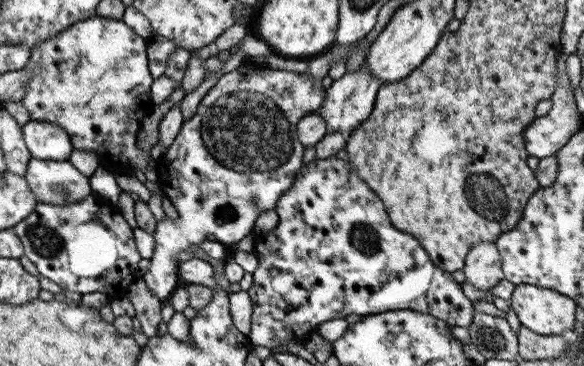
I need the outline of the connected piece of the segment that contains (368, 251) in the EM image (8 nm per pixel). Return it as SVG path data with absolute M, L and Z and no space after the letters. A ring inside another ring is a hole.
M337 156L326 157L325 159L315 158L313 161L303 164L299 173L295 176L293 185L283 192L274 207L279 221L277 225L270 231L257 236L253 252L256 255L259 265L252 273L253 283L248 289L251 301L253 301L252 326L248 333L248 339L253 347L263 346L273 348L286 345L289 341L302 341L309 333L317 330L317 326L329 319L341 319L346 315L368 316L386 311L395 311L397 309L413 310L424 314L432 315L437 319L445 320L452 326L469 327L472 322L474 305L469 300L463 290L461 284L455 282L451 273L439 269L432 263L430 255L423 249L418 239L413 235L399 231L389 219L388 213L385 211L384 203L379 196L361 179L355 170L352 170L352 163L349 160L337 158Z

